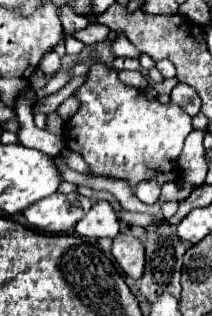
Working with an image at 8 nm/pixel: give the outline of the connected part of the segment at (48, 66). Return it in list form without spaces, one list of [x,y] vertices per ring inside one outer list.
[[[52,50],[50,54],[46,54],[46,58],[40,60],[40,70],[46,74],[46,76],[54,76],[58,70],[60,70],[60,56]]]

